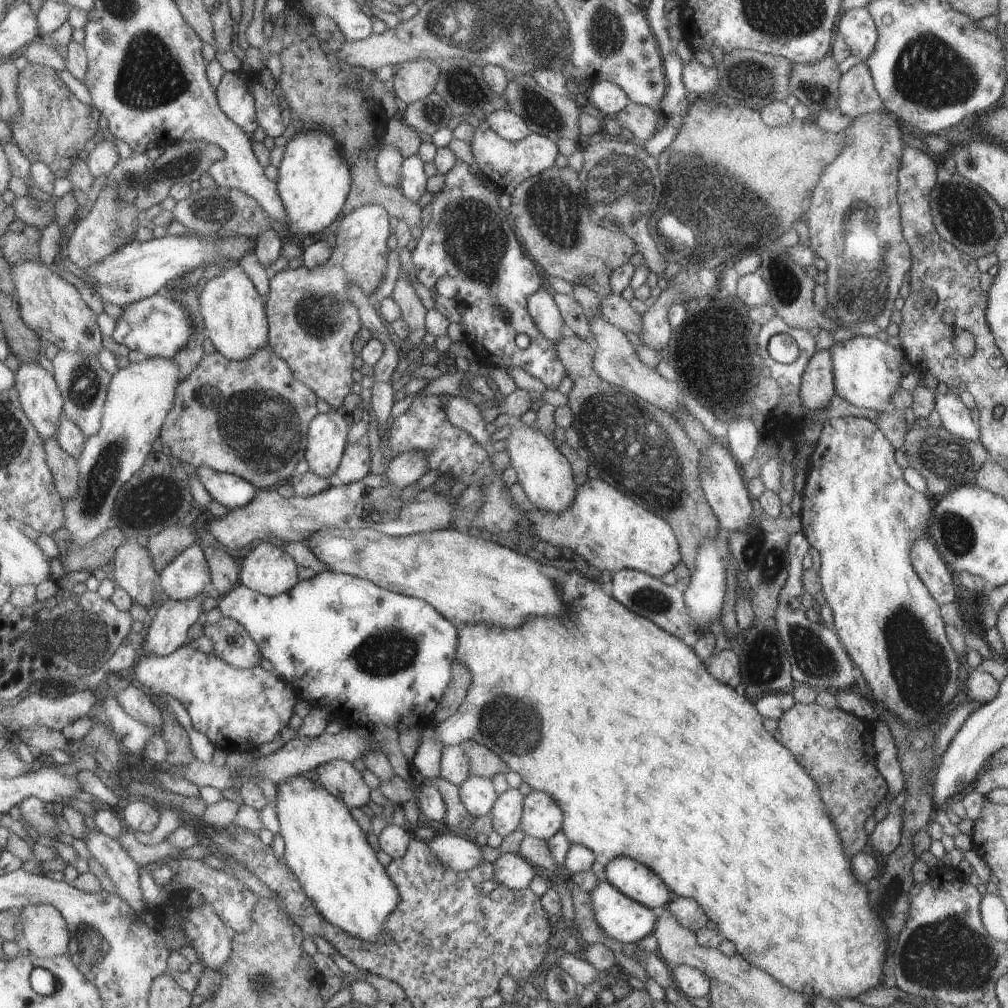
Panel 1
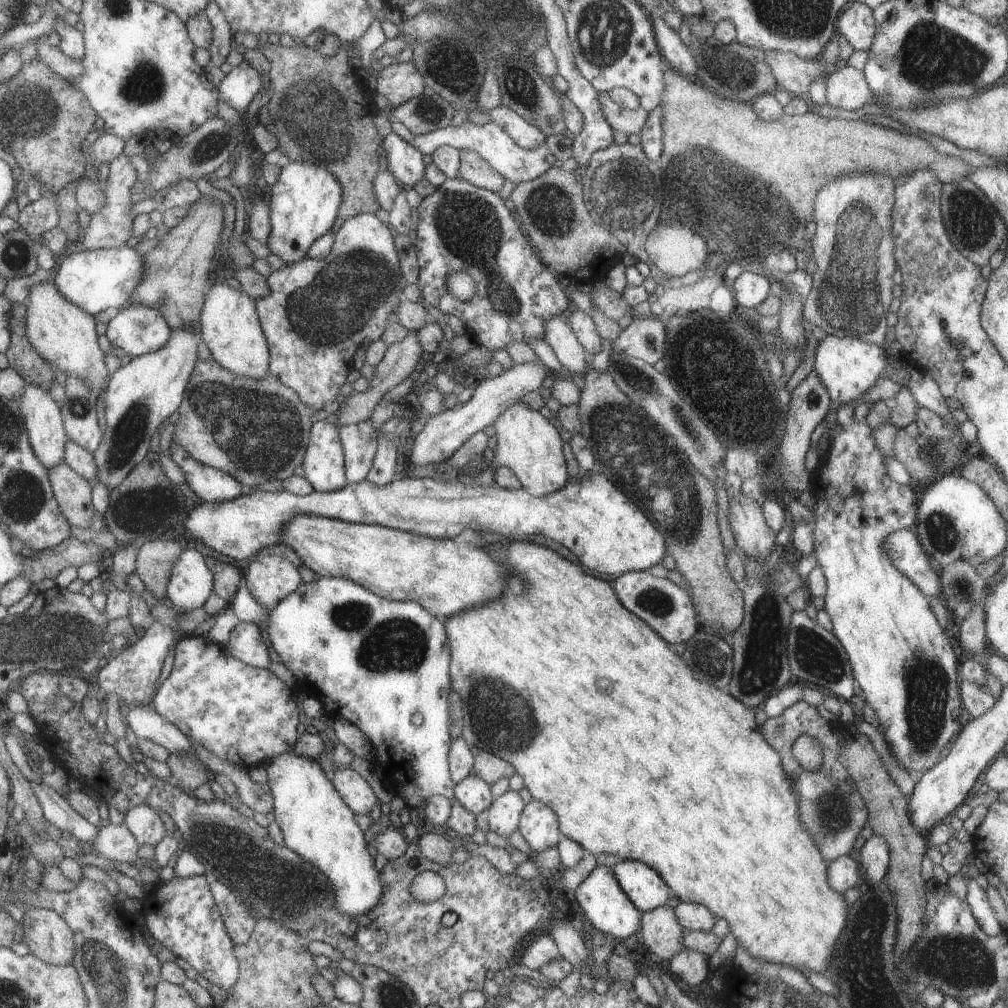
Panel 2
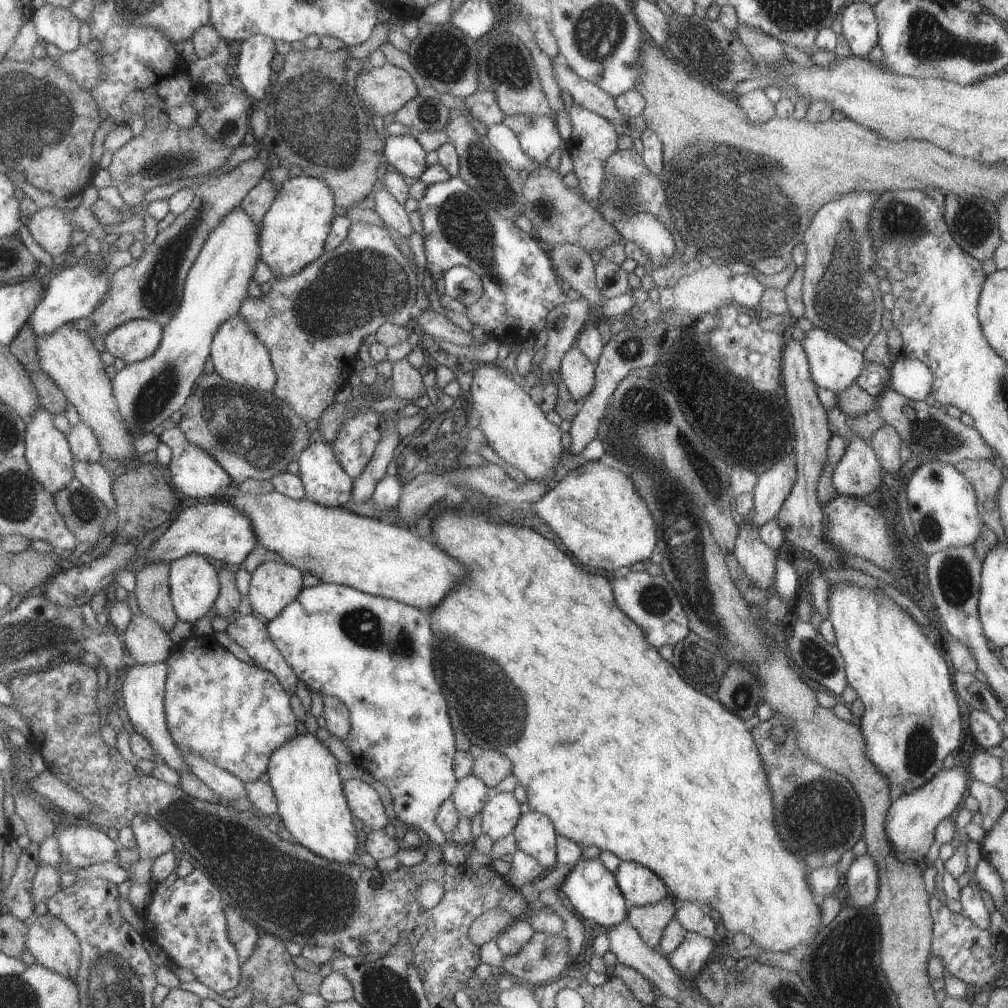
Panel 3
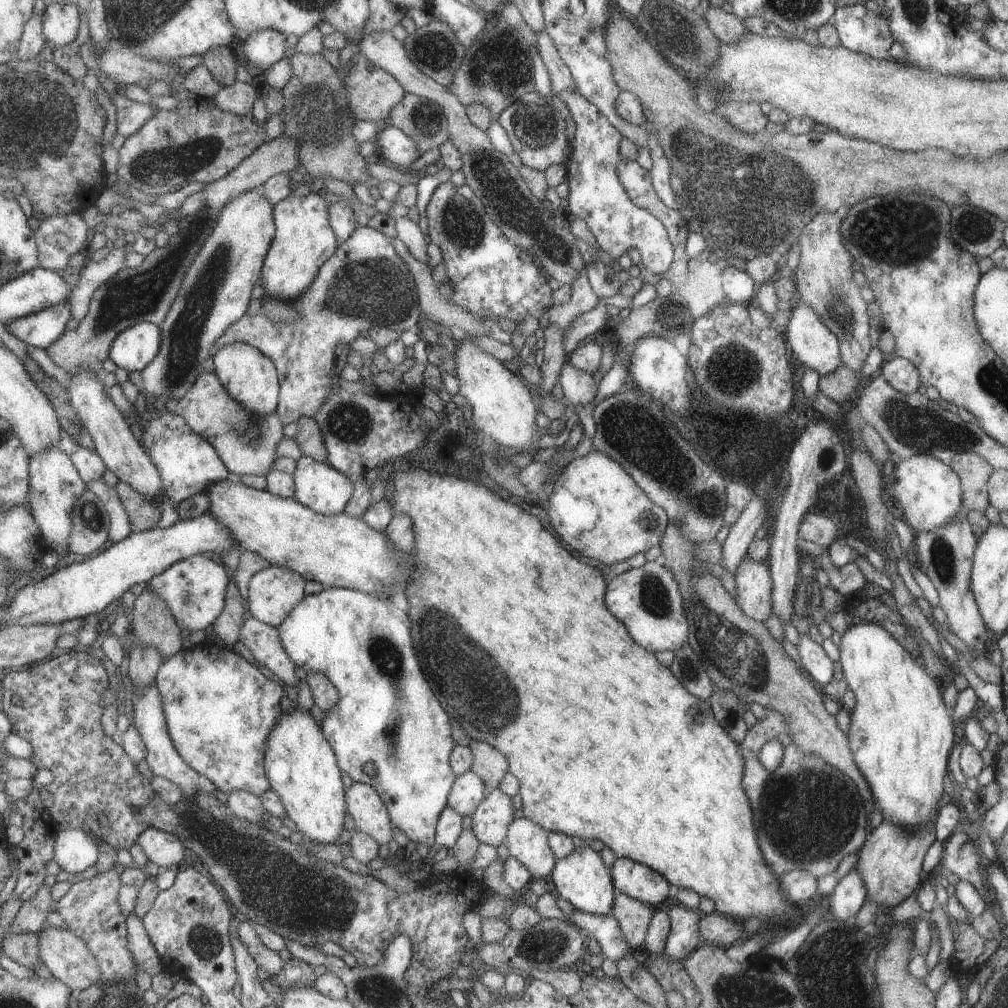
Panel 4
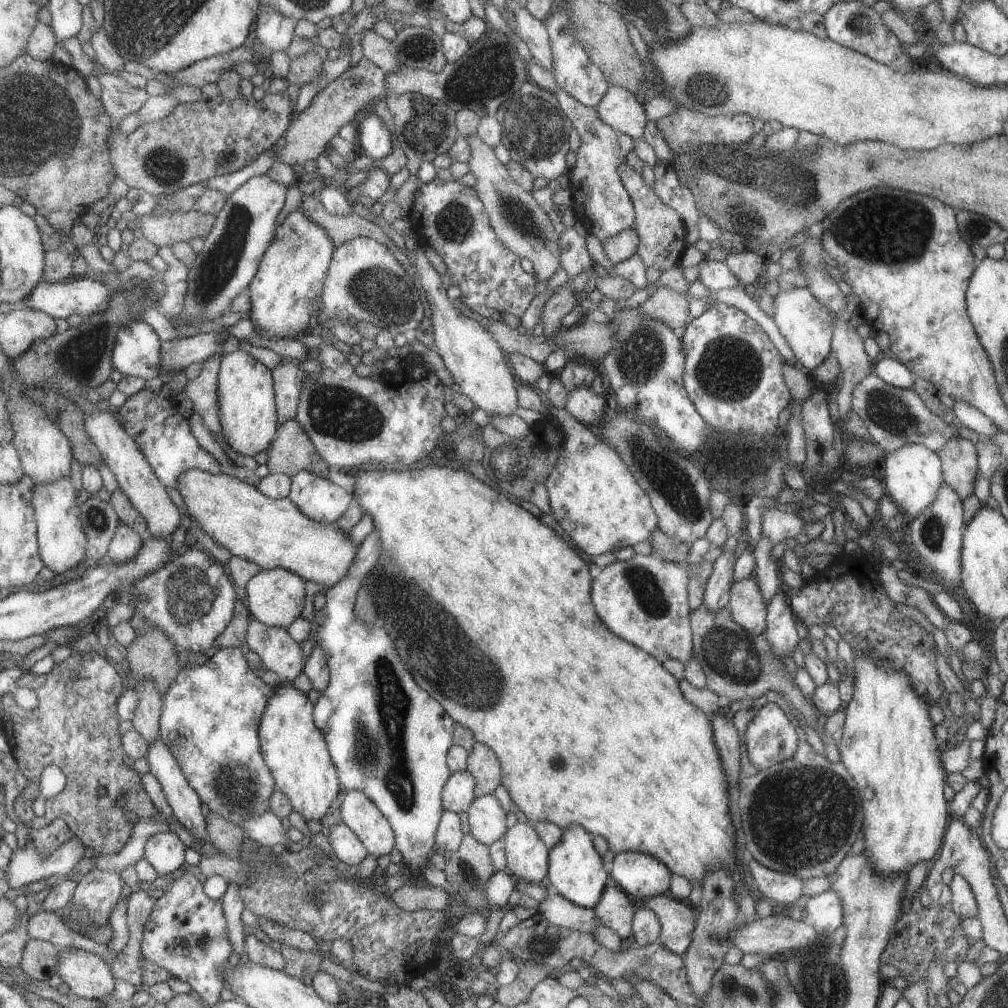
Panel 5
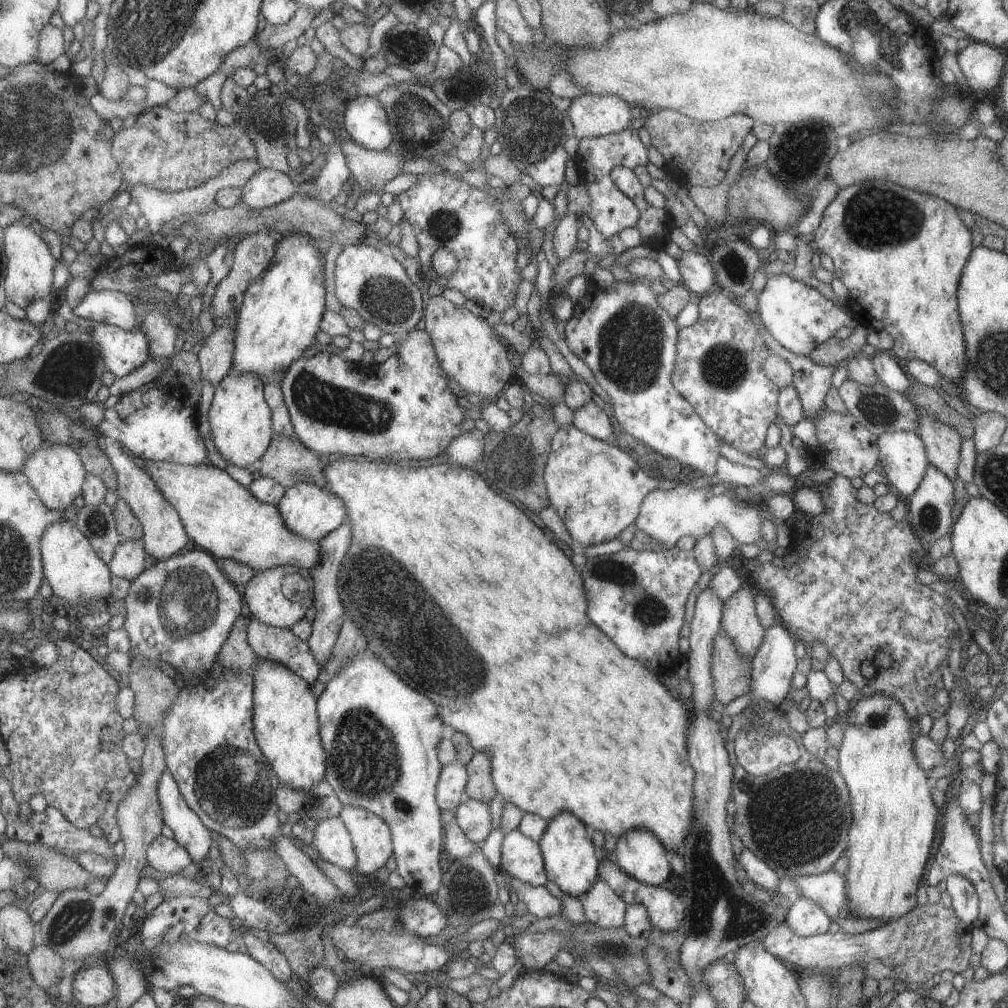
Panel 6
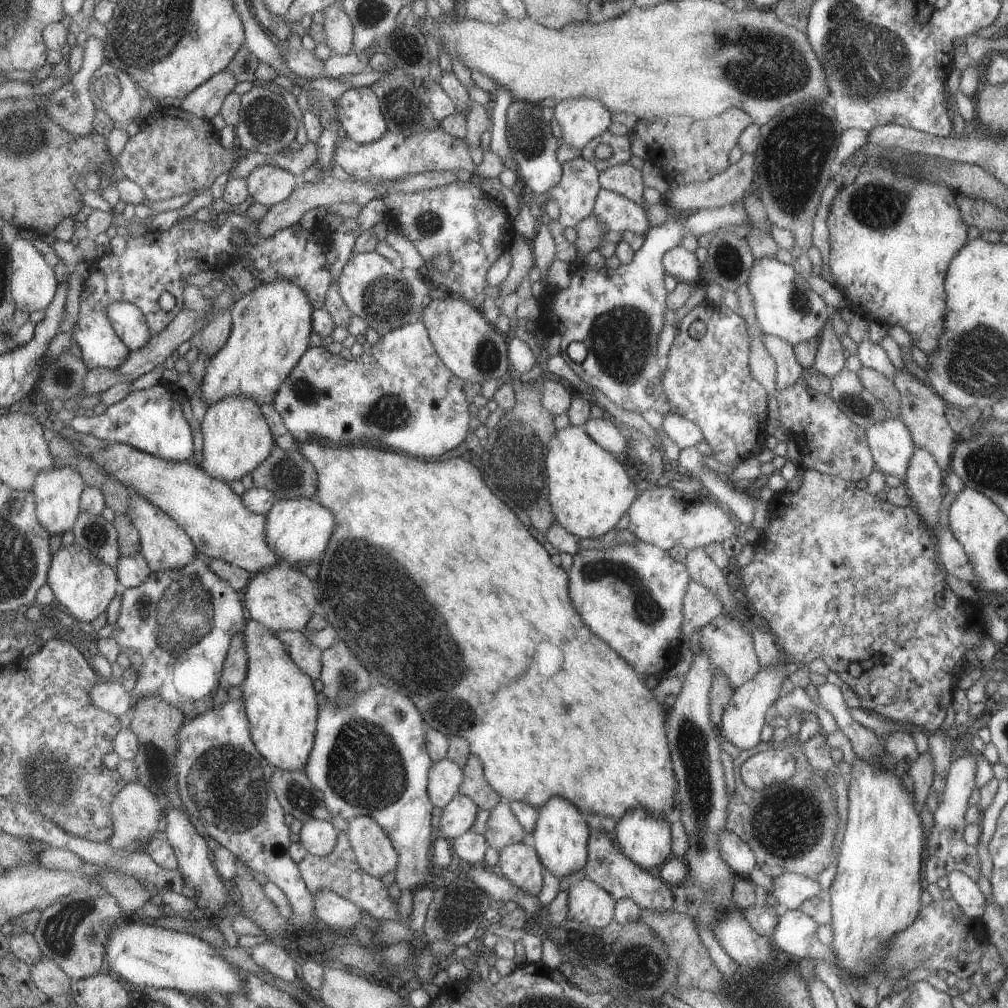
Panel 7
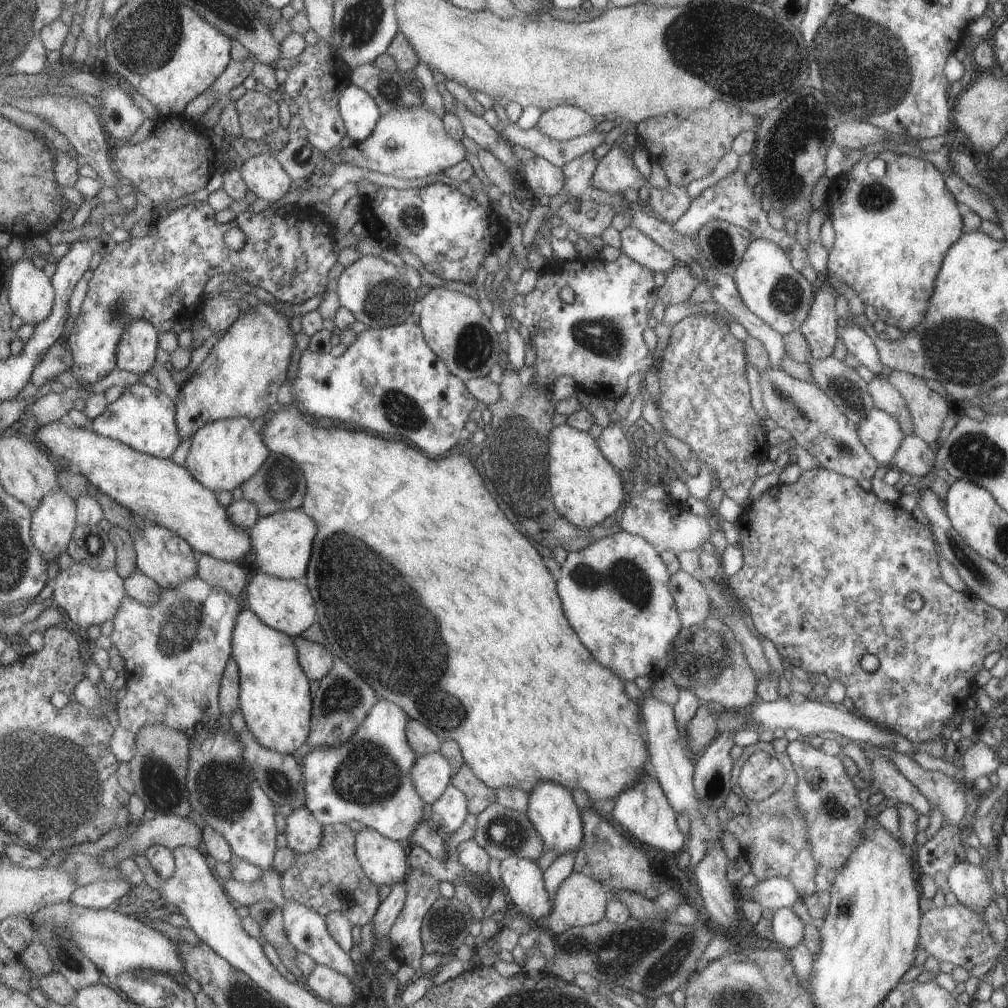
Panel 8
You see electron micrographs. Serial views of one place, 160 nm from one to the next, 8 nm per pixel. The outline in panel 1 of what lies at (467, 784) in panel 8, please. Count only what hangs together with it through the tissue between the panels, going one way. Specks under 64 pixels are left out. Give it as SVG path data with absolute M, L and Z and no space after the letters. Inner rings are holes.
M463 741L458 744L468 758L468 774L474 777L490 779L496 774L505 774L510 768L493 754L488 748L473 741Z

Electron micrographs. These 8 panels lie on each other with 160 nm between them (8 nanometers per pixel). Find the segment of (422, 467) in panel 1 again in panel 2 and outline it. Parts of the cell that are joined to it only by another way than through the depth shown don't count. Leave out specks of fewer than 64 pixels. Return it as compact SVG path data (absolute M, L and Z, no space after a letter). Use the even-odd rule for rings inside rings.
M539 359L537 362L525 364L513 364L503 374L495 377L485 377L473 386L472 397L463 406L453 406L436 415L427 415L424 427L416 432L409 464L421 467L434 462L448 459L472 434L483 431L486 426L492 424L493 419L511 403L517 402L529 391L537 391L542 380L551 375L551 371Z

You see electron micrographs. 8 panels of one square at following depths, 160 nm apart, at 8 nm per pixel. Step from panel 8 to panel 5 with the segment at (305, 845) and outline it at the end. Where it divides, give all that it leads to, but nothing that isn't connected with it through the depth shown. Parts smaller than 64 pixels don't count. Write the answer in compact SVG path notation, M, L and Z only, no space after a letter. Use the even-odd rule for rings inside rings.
M343 823L330 826L328 830L326 837L338 863L344 867L351 864L357 866L367 856L365 847L358 841L355 833L351 832Z

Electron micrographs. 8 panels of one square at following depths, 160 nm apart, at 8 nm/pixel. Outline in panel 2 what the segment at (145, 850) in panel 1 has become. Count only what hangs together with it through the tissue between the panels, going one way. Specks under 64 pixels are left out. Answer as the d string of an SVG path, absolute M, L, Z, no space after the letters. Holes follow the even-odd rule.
M103 823L98 826L95 838L91 843L93 854L115 862L130 863L137 857L138 844L128 828Z

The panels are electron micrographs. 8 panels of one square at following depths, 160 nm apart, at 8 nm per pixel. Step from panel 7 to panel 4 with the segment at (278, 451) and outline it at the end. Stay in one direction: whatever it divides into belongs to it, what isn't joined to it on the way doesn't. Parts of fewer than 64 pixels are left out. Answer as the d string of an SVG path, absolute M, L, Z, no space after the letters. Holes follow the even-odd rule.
M299 417L295 423L297 432L292 439L298 446L301 456L326 463L326 448L321 440L321 431L317 423L311 417Z

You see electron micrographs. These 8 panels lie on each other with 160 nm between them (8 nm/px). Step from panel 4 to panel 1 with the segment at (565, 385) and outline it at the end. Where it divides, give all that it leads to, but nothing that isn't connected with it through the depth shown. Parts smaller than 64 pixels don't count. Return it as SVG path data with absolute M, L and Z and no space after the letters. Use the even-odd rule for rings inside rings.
M548 288L539 289L526 298L526 309L541 334L554 345L567 332L559 309Z

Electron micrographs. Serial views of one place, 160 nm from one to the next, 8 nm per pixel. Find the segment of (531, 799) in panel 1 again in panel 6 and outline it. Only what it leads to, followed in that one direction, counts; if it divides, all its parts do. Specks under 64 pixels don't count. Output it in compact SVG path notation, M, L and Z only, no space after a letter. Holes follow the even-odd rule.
M517 829L505 833L500 845L501 875L509 875L534 887L545 884L546 872L539 845Z

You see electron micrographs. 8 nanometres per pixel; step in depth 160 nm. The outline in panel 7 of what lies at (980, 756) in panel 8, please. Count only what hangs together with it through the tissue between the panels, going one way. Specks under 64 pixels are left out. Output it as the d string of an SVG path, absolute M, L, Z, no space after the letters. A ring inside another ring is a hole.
M961 756L949 764L945 777L945 788L941 793L941 800L933 812L933 826L927 836L927 858L925 858L925 871L923 877L926 884L935 884L943 876L947 877L952 871L958 871L977 880L980 872L980 862L977 857L977 845L969 846L963 840L963 831L966 826L965 810L969 805L971 790L975 787L975 758Z

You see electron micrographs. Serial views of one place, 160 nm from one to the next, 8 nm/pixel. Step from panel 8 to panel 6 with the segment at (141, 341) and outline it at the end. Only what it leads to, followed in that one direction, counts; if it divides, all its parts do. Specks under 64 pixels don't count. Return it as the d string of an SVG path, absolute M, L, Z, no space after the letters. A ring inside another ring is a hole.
M89 291L72 309L78 318L87 318L95 323L105 323L126 331L141 328L131 298L119 291Z

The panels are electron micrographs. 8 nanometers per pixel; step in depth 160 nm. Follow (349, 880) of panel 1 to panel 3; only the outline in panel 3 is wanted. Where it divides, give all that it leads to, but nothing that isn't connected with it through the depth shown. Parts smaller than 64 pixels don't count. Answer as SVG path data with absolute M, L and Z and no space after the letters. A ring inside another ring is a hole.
M295 733L270 755L266 766L267 782L277 799L276 812L293 842L299 843L318 857L351 863L357 844L353 815L346 803L341 779L337 775L339 762L327 745L314 733Z

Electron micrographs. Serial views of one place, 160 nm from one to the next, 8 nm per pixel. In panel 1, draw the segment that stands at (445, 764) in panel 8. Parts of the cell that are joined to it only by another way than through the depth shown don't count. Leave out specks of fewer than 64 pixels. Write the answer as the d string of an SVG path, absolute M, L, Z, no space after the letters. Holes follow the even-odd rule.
M468 777L458 786L458 796L465 810L474 818L490 813L496 799L491 779Z

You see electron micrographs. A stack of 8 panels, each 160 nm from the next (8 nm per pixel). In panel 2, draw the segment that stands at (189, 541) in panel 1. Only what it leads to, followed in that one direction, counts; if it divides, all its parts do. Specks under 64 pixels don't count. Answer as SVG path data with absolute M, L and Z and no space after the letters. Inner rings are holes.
M181 540L146 542L138 548L134 562L134 579L140 589L149 590L155 598L166 596L171 566L183 550Z

